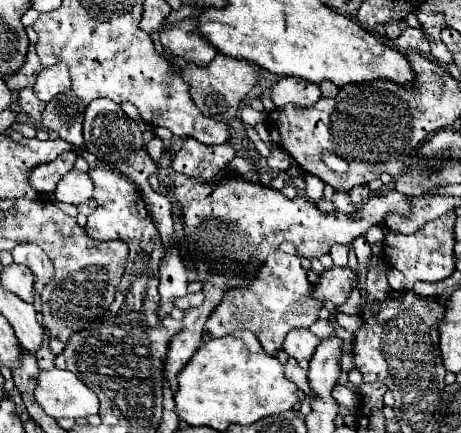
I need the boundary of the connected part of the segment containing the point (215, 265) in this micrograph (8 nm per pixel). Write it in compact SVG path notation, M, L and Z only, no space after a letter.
M232 170L228 172L230 174L216 184L198 182L184 174L174 174L174 196L182 206L186 256L196 266L196 274L202 282L202 294L206 296L206 300L202 306L192 308L184 314L184 330L174 334L170 340L166 356L166 378L170 380L172 390L176 390L176 374L202 344L204 322L220 304L226 290L252 282L256 278L256 272L264 266L266 258L274 250L278 250L282 242L292 242L298 250L298 256L312 260L328 254L334 244L352 244L352 240L366 234L370 226L382 224L386 214L408 212L408 198L396 190L388 190L380 196L372 196L362 206L362 210L354 214L324 214L308 198L298 196L290 200L280 190L266 188L258 182L248 182Z

